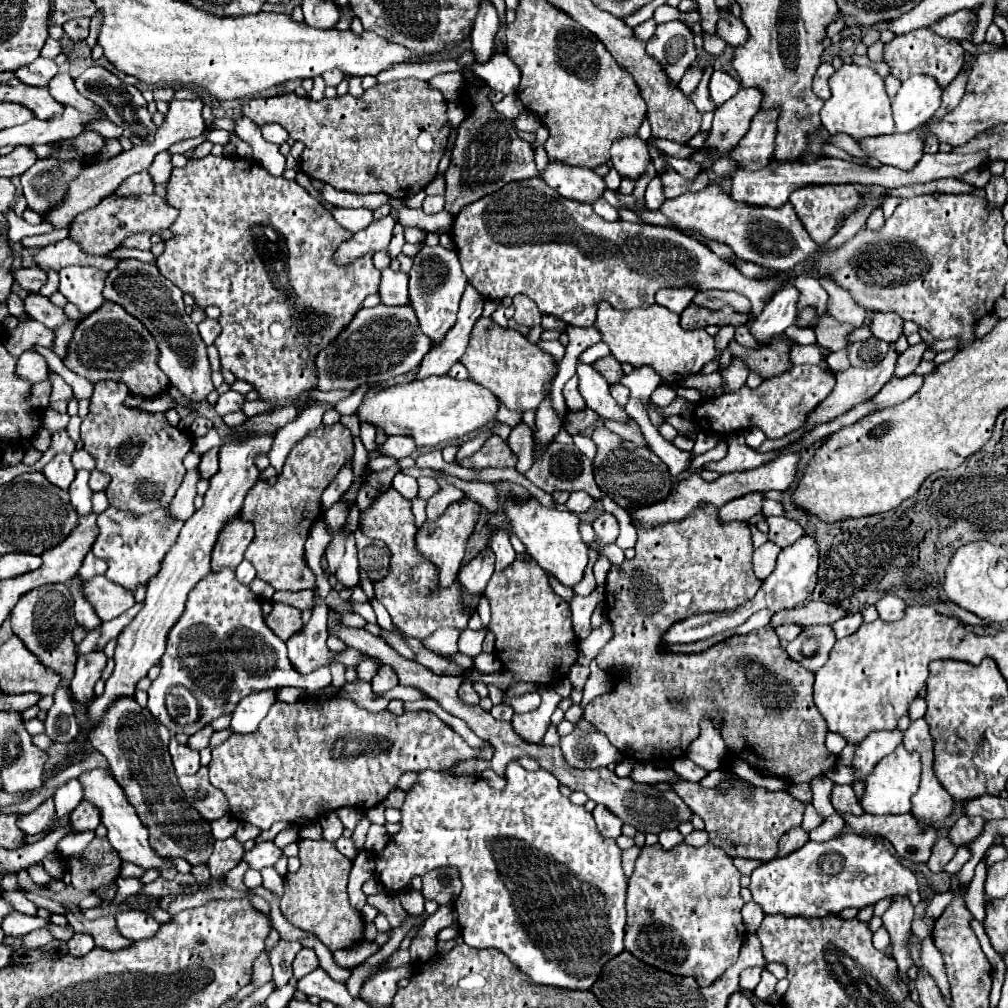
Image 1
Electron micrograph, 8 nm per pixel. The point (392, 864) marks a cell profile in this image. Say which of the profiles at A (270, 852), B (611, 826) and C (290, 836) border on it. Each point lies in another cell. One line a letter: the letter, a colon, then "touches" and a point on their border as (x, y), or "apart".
A: apart
B: touches (598, 829)
C: apart

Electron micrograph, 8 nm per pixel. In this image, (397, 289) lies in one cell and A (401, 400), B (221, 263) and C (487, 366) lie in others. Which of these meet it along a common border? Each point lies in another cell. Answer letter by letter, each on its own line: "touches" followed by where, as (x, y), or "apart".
A: apart
B: touches (379, 282)
C: apart

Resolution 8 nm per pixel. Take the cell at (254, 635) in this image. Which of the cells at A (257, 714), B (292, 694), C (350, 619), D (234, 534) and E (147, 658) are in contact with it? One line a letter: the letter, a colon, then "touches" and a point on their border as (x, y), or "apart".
A: touches (250, 694)
B: touches (294, 687)
C: apart
D: touches (224, 568)
E: touches (181, 615)

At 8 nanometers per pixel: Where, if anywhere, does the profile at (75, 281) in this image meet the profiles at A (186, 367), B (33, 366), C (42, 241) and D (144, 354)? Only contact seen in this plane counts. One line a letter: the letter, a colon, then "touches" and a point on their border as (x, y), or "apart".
A: touches (104, 286)
B: apart
C: apart
D: touches (95, 309)

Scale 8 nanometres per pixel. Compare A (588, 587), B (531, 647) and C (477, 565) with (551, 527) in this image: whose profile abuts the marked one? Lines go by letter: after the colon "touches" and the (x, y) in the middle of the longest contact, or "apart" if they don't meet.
A: touches (584, 569)
B: touches (539, 565)
C: apart

